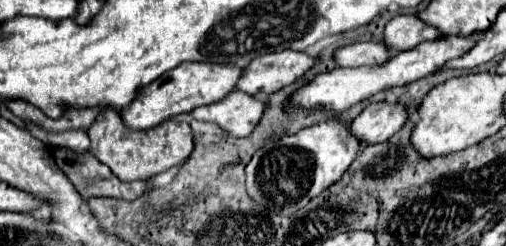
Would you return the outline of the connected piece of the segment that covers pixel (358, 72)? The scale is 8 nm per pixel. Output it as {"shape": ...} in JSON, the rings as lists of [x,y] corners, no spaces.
{"shape":[[[444,35],[440,39],[434,41],[424,41],[420,45],[416,45],[414,49],[396,53],[386,65],[382,67],[356,67],[356,69],[334,69],[328,73],[320,73],[316,75],[314,81],[310,81],[308,85],[300,87],[294,95],[292,95],[292,103],[304,109],[314,109],[314,107],[324,107],[324,109],[334,109],[338,113],[346,111],[348,107],[352,107],[354,103],[360,103],[364,99],[368,99],[370,95],[388,89],[388,87],[402,87],[406,83],[418,81],[422,77],[432,75],[434,71],[438,71],[440,67],[444,67],[448,61],[462,57],[466,51],[470,51],[476,45],[478,37],[476,35],[468,35],[468,37],[458,37],[458,35]]]}

